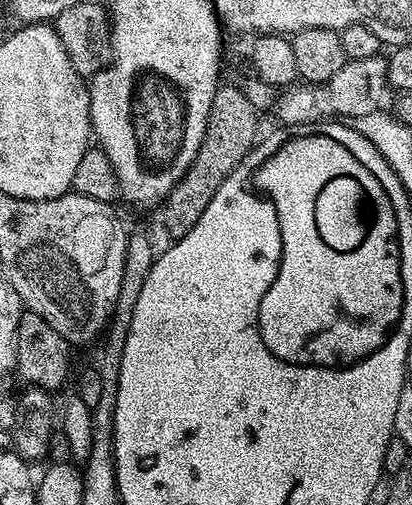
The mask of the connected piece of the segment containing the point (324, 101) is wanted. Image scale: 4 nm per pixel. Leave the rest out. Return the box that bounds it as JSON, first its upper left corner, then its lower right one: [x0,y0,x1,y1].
[273,54,389,127]

